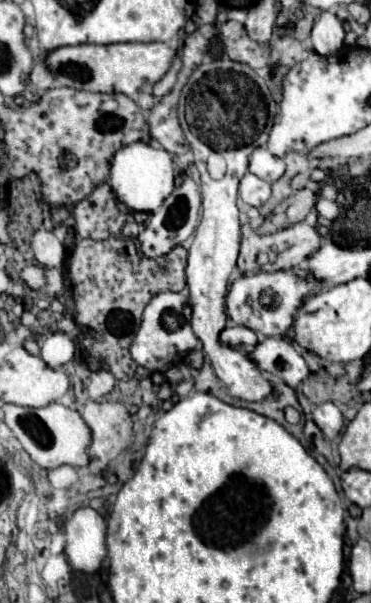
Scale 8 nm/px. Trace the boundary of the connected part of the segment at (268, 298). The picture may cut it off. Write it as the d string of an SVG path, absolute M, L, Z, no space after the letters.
M287 269L277 273L243 273L229 283L229 293L225 293L225 313L235 325L245 325L255 333L265 337L287 335L293 329L295 313L307 295L327 289L325 281L313 281L305 269Z

